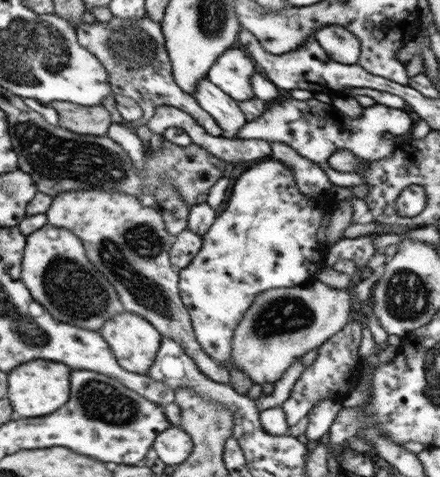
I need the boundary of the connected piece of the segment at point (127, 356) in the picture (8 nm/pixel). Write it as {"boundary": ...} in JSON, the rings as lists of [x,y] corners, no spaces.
{"boundary":[[[132,312],[107,319],[99,332],[120,367],[140,375],[144,375],[154,363],[162,338],[149,321]]]}

